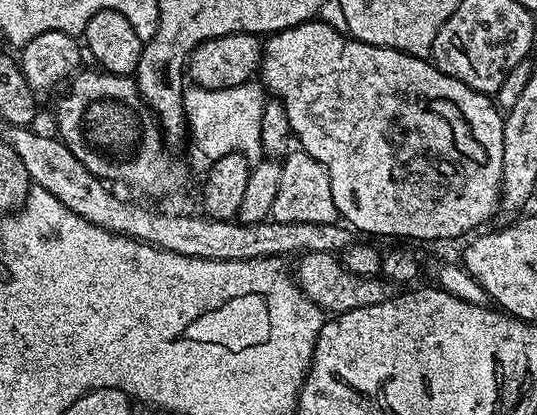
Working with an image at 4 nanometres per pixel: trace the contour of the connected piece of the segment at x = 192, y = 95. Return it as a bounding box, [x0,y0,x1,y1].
[183,81,266,163]

